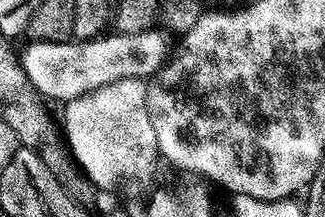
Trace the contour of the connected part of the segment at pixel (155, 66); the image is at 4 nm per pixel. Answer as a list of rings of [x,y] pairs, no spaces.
[[[162,29],[146,30],[134,36],[128,36],[122,32],[111,33],[104,33],[92,40],[72,40],[69,42],[28,41],[26,43],[27,47],[23,50],[23,56],[21,55],[21,63],[23,72],[28,81],[31,82],[31,87],[35,89],[35,93],[44,99],[56,98],[59,104],[66,104],[74,98],[82,96],[82,94],[91,93],[94,89],[101,88],[102,85],[112,84],[114,81],[127,77],[147,80],[150,79],[150,74],[152,76],[158,75],[164,69],[169,55],[167,55],[166,38],[168,35]]]

